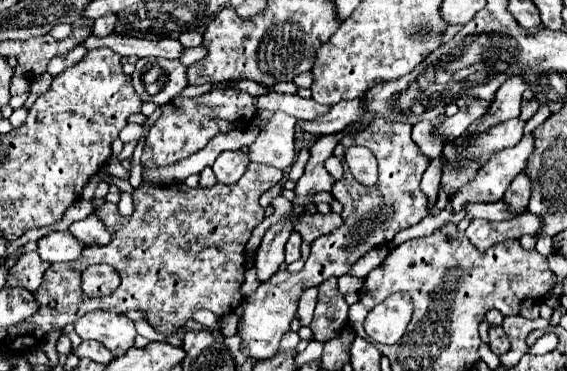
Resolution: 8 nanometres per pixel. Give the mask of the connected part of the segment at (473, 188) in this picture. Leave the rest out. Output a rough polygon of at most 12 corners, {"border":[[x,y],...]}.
{"border":[[534,134],[490,156],[458,188],[452,210],[498,202],[532,154]]}

